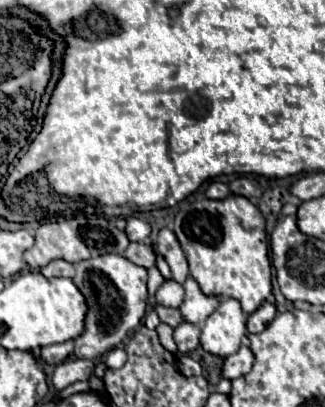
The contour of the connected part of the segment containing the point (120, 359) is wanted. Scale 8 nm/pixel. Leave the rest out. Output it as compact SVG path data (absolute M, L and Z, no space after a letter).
M114 348L114 350L110 350L110 352L106 354L104 362L106 362L108 368L120 368L120 366L124 366L124 362L126 362L126 352L124 352L124 348Z

